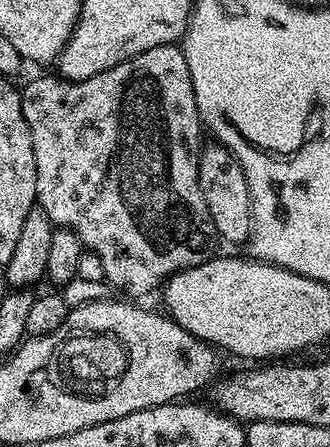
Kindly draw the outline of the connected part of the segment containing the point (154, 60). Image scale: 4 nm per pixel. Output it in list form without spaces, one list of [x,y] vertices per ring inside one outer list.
[[[165,44],[152,50],[144,50],[144,54],[136,54],[131,60],[120,62],[120,66],[104,70],[104,74],[96,74],[83,80],[63,80],[61,75],[53,75],[38,76],[35,80],[28,81],[26,88],[21,89],[24,122],[28,122],[28,130],[32,134],[32,150],[36,154],[37,207],[42,208],[44,214],[48,214],[55,226],[71,228],[80,238],[83,249],[99,256],[104,266],[105,283],[127,292],[122,294],[130,298],[146,296],[153,288],[161,289],[166,281],[178,272],[188,270],[192,266],[200,266],[211,259],[216,252],[214,240],[216,241],[218,231],[212,222],[212,214],[208,214],[208,202],[204,202],[198,173],[198,154],[204,147],[204,125],[198,117],[196,94],[192,90],[188,62],[181,47],[178,44]]]

